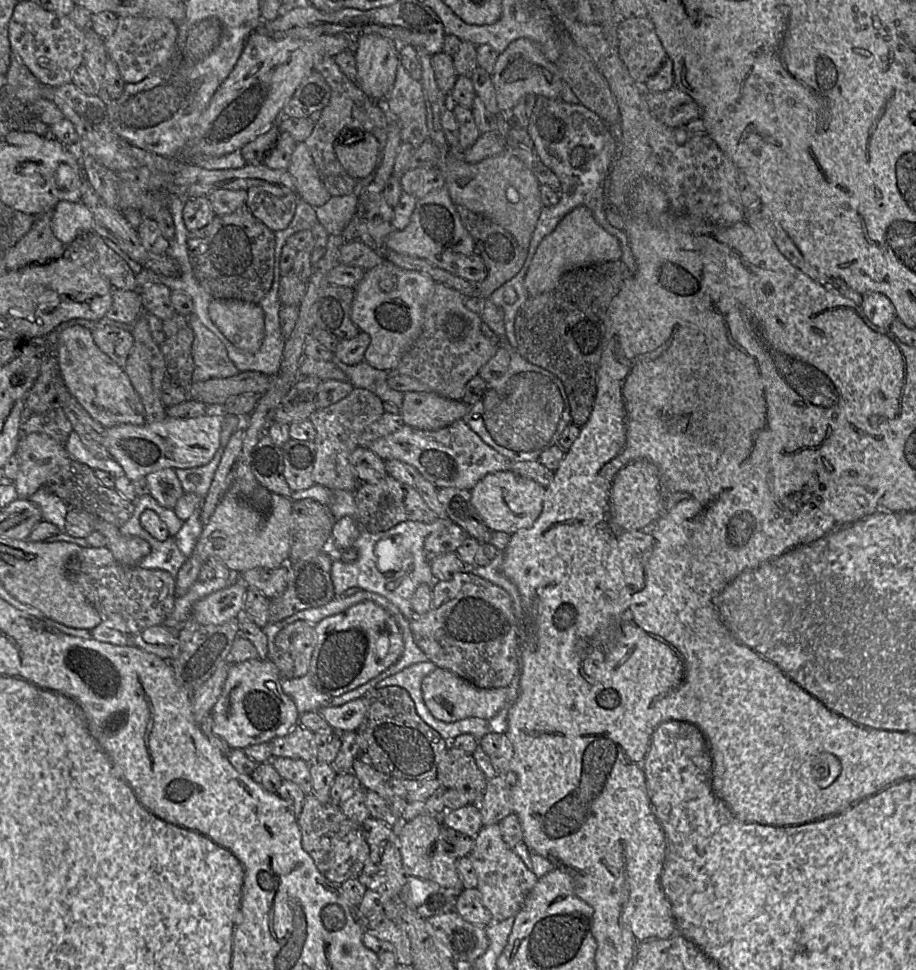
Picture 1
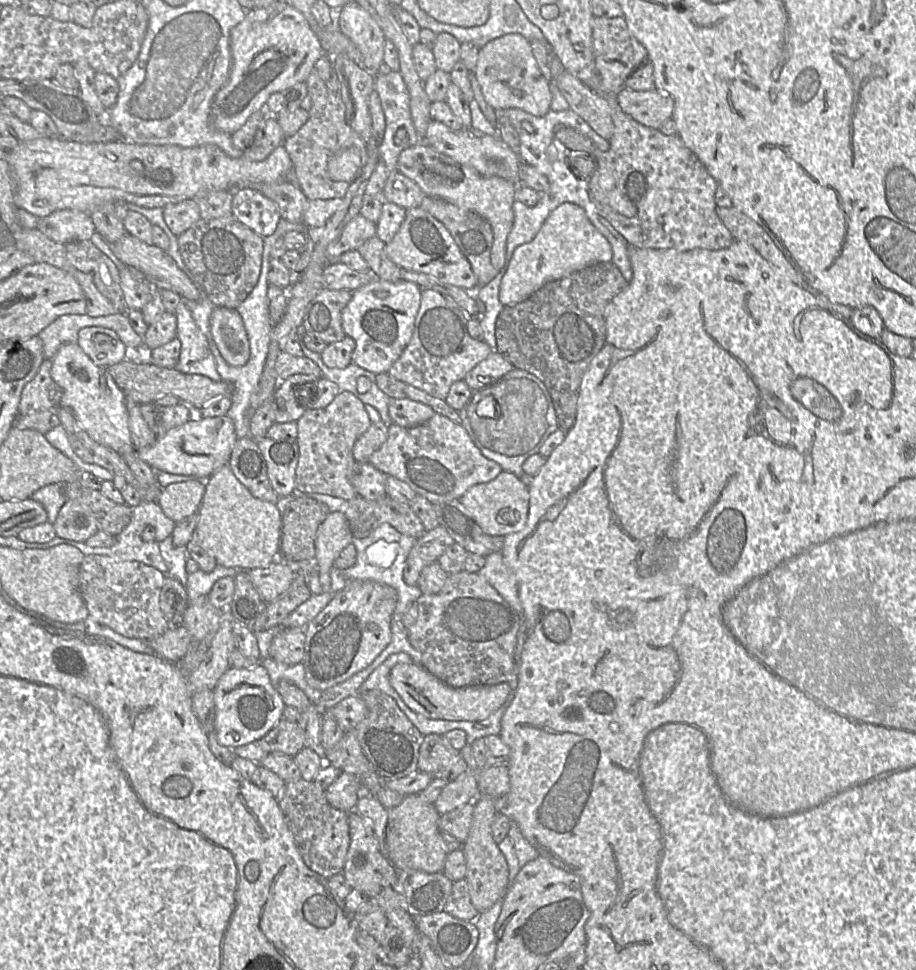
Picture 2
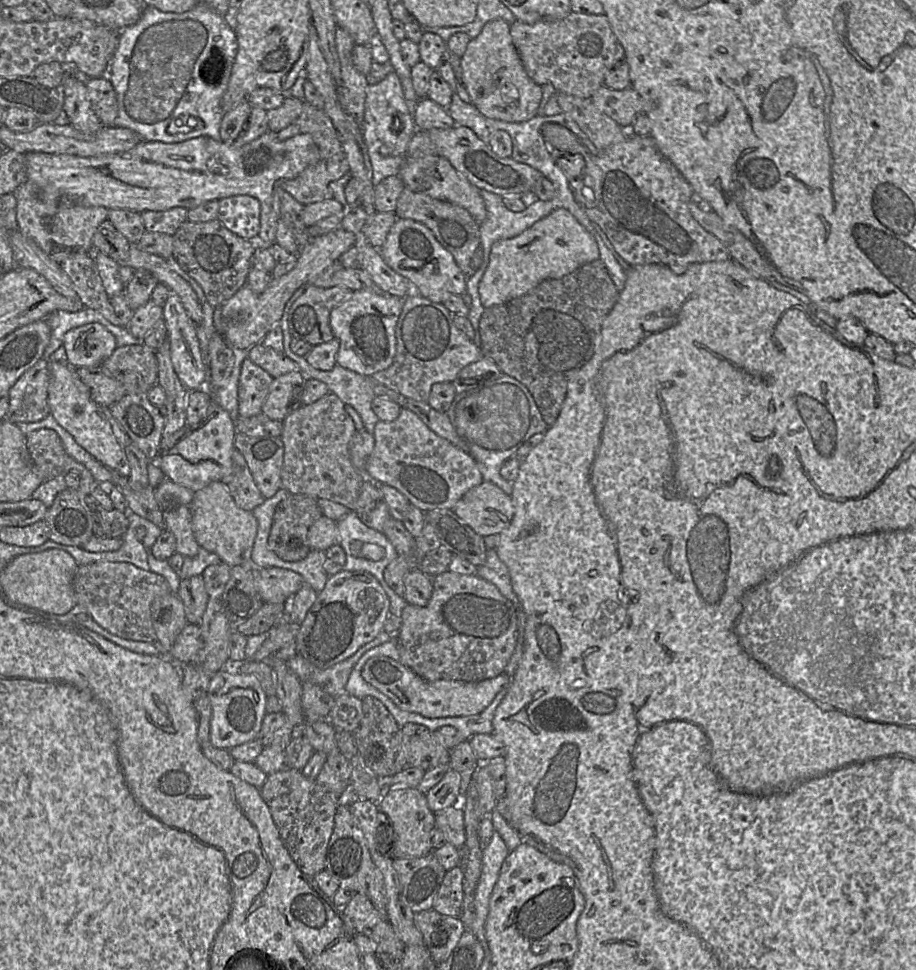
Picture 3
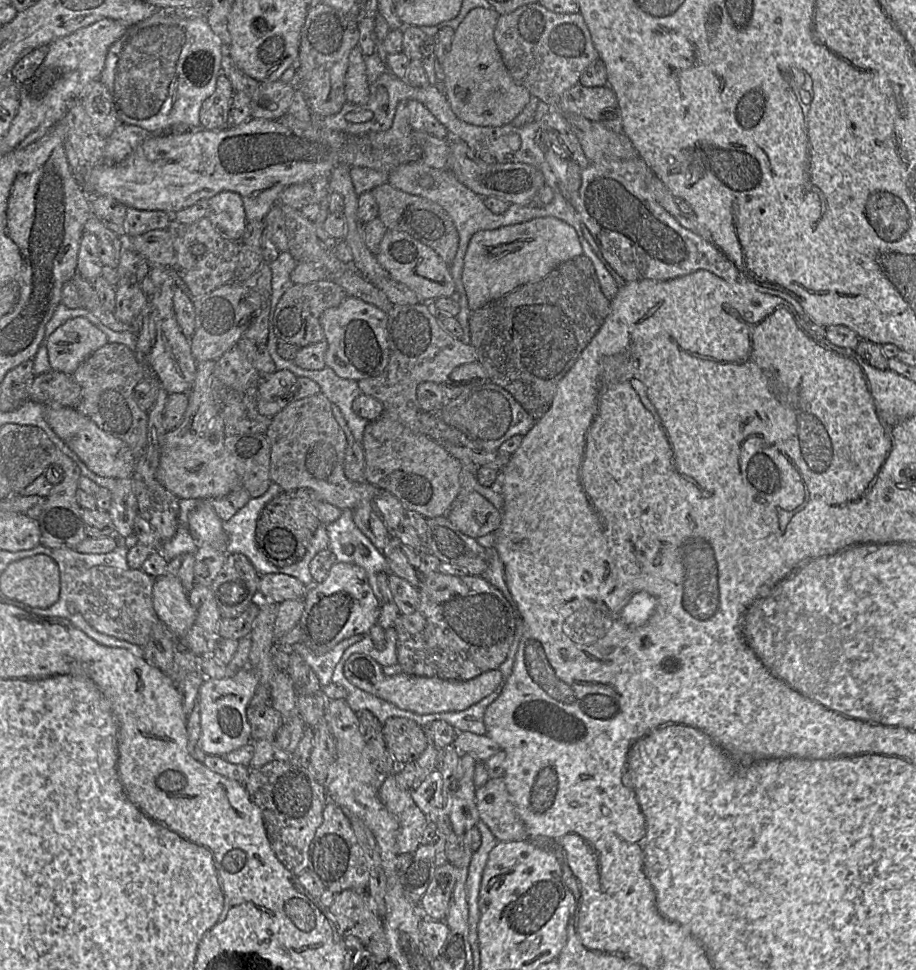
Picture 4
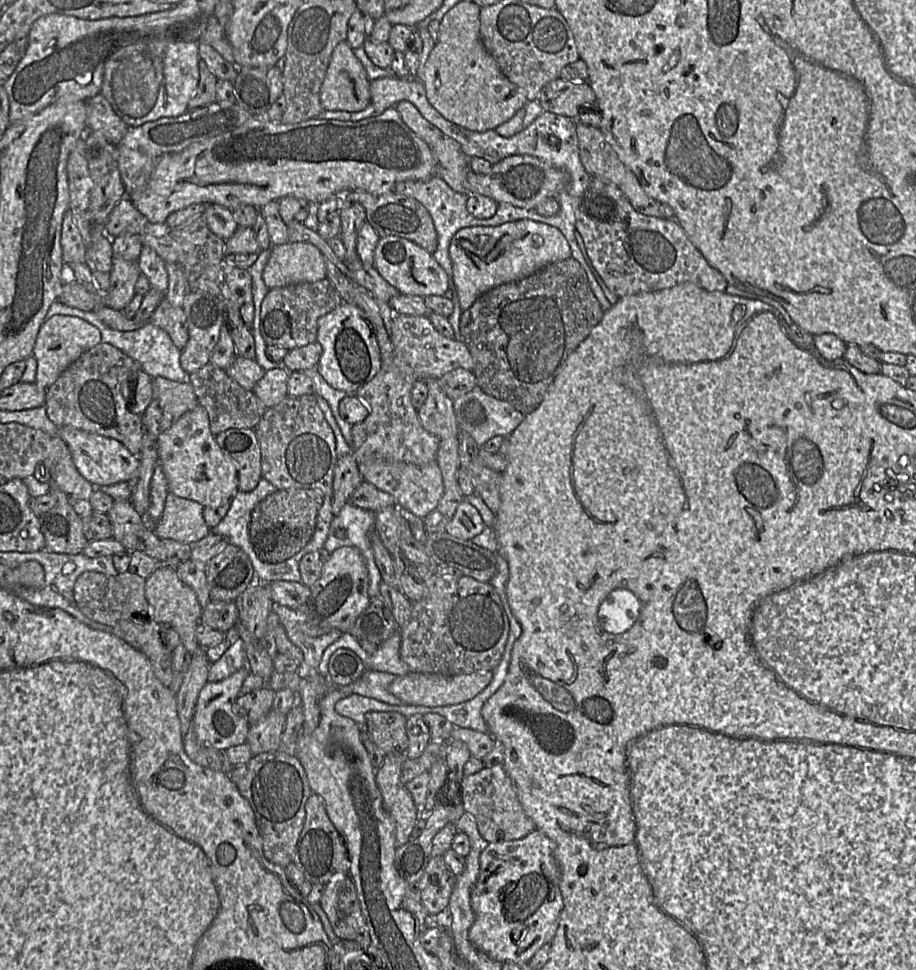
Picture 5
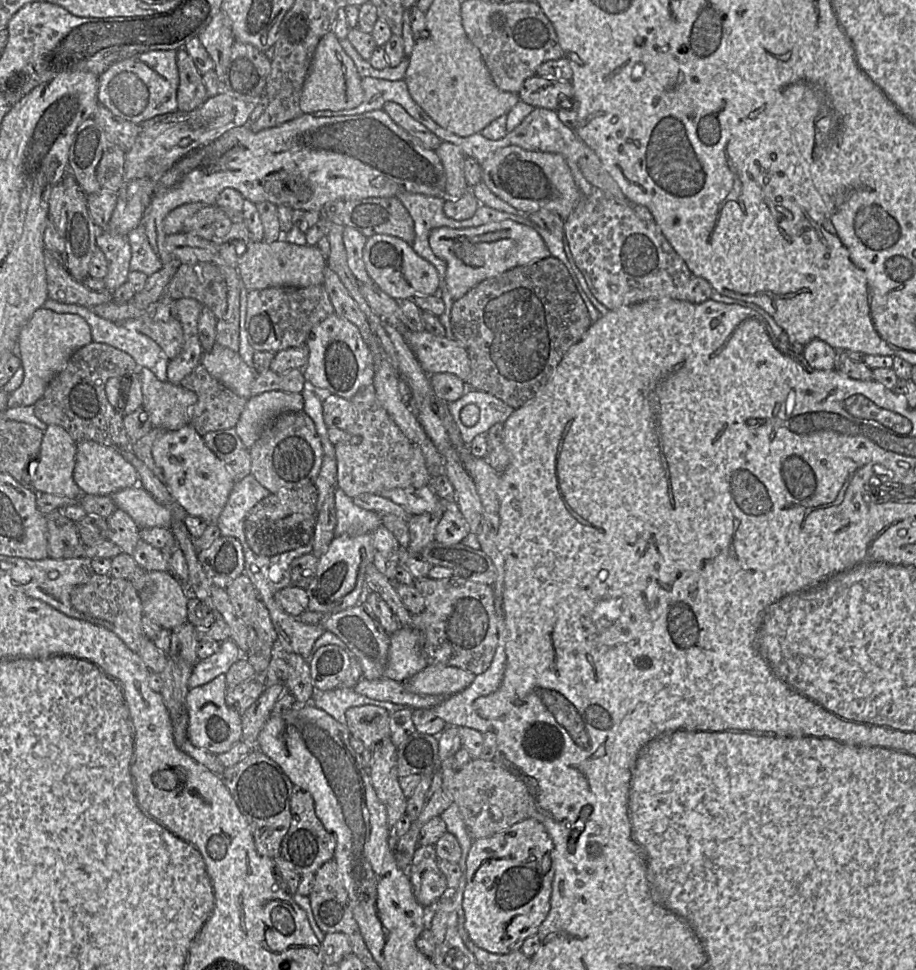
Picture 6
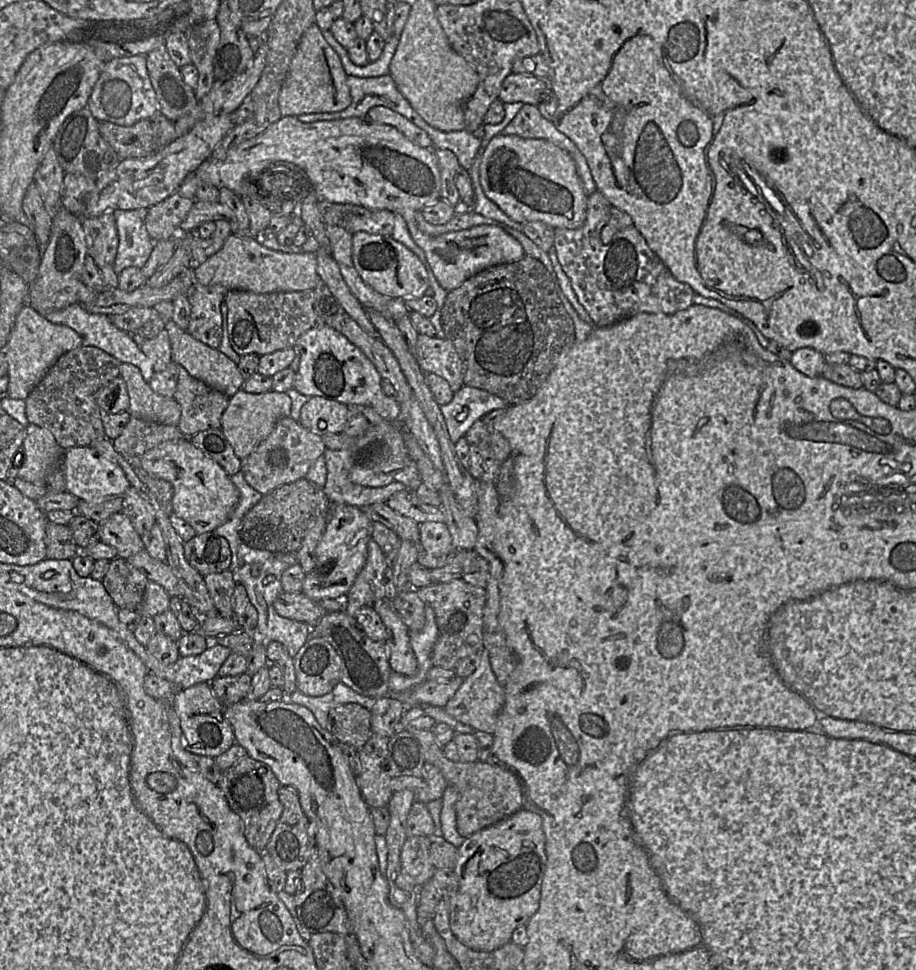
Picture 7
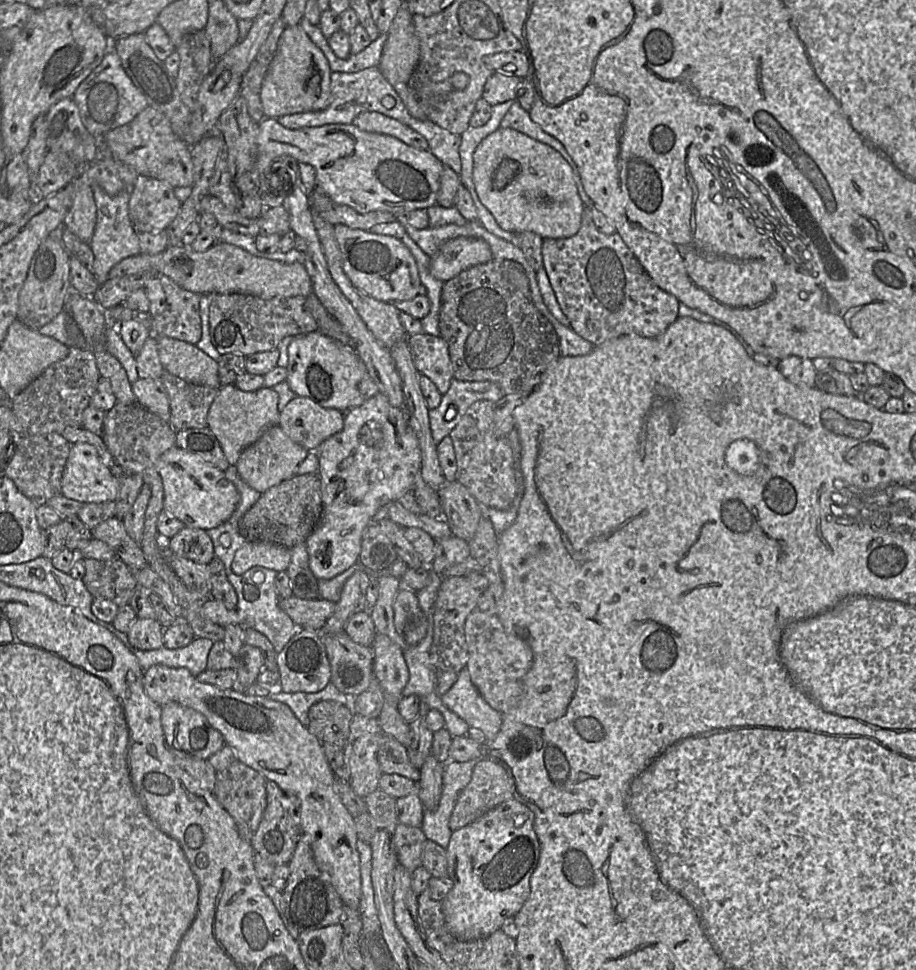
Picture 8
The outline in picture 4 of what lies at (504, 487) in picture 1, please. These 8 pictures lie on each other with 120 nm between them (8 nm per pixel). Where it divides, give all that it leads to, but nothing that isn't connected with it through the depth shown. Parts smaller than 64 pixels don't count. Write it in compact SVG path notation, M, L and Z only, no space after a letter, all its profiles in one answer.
M476 491L469 493L447 513L450 522L474 539L493 533L500 525L502 512Z

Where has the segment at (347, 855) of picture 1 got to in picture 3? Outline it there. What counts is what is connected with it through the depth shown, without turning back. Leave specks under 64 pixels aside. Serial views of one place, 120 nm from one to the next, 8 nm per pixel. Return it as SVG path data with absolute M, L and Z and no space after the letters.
M291 768L267 776L260 794L270 809L281 840L297 867L314 877L325 869L326 849L334 828L334 816L341 796L319 786L301 770Z

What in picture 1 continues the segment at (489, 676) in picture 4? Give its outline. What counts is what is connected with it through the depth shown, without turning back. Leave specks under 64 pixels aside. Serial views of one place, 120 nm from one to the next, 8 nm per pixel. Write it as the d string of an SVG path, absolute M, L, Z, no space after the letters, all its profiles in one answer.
M436 668L421 684L423 700L431 714L438 720L454 722L468 717L488 719L505 704L507 687L479 688L449 670Z

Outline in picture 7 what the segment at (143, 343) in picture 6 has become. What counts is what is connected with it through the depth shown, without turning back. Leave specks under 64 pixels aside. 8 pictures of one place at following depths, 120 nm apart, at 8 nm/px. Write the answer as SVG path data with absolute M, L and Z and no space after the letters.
M75 303L63 309L49 312L46 319L54 324L65 325L76 331L82 338L82 346L94 346L110 354L121 363L129 363L138 367L145 381L149 381L154 375L151 360L141 351L132 335L115 326L108 315L91 313L84 307Z

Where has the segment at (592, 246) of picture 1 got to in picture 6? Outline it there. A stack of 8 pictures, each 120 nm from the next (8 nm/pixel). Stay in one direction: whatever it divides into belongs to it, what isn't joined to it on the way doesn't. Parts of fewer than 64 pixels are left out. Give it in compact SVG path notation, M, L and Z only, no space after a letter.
M510 219L463 229L436 228L430 232L428 243L435 256L446 264L445 282L453 301L463 297L483 280L551 257L535 228Z

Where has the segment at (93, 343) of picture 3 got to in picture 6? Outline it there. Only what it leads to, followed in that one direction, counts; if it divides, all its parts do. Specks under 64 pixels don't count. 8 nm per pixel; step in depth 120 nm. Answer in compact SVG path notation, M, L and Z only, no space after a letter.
M37 309L21 329L16 353L20 357L24 378L21 385L9 393L9 406L34 405L44 394L53 377L66 365L78 349L92 342L89 324L79 315Z

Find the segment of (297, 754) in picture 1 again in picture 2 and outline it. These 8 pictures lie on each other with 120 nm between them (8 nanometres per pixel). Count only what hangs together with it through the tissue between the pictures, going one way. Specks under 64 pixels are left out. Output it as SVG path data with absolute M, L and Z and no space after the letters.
M281 719L264 737L273 753L294 757L306 746L304 730L296 723Z

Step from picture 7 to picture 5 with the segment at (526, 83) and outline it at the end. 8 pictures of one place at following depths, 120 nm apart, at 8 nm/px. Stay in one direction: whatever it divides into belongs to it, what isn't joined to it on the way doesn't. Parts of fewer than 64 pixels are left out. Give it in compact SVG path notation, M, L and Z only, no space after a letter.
M561 78L544 86L535 101L544 111L570 118L596 107L596 97L588 82L572 82Z

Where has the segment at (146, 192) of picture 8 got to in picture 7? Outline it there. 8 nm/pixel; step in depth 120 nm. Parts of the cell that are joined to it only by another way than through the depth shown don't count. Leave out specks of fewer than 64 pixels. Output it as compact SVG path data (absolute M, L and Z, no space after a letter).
M178 192L146 209L145 226L154 241L173 239L194 204Z

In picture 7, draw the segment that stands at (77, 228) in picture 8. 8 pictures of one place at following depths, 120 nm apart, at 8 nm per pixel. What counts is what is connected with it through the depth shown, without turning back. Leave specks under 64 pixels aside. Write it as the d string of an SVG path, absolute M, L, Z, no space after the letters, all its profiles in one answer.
M112 212L96 217L82 217L82 226L88 254L92 255L99 267L113 265L119 238Z

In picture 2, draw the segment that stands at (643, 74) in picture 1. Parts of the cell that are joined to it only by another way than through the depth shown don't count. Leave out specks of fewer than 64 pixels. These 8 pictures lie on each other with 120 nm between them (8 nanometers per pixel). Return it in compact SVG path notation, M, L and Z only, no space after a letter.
M594 16L591 26L596 70L592 78L583 83L600 94L618 93L633 71L647 61L647 50L631 33L623 16Z

